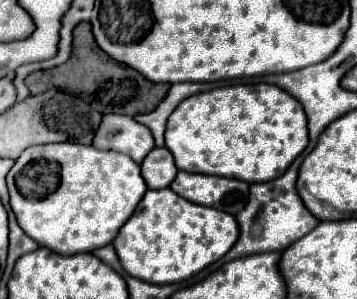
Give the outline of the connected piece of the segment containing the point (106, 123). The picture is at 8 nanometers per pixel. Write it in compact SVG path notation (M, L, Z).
M105 114L95 132L93 146L99 150L115 150L131 156L137 164L155 148L153 134L147 126L135 122L131 116Z

